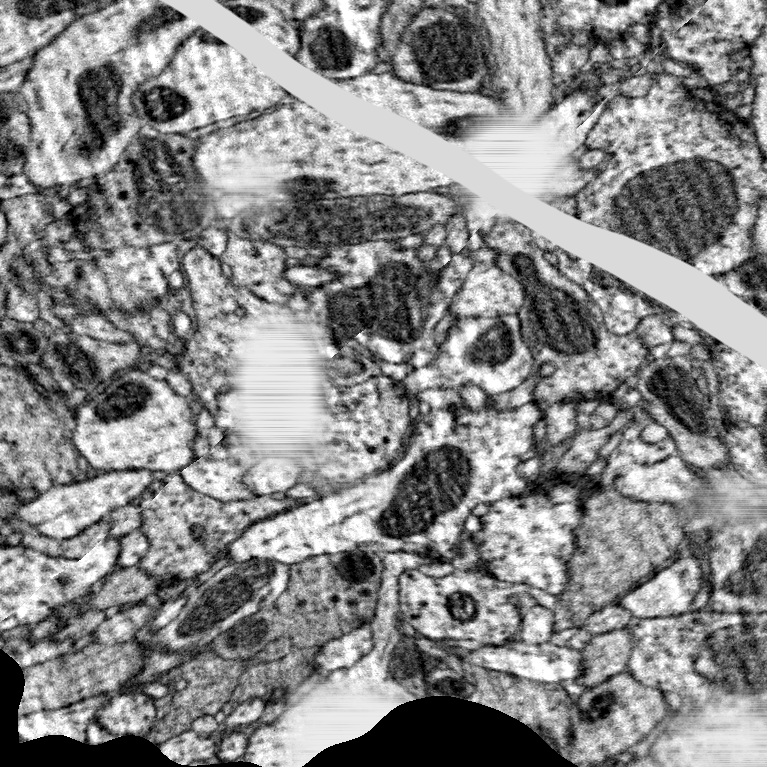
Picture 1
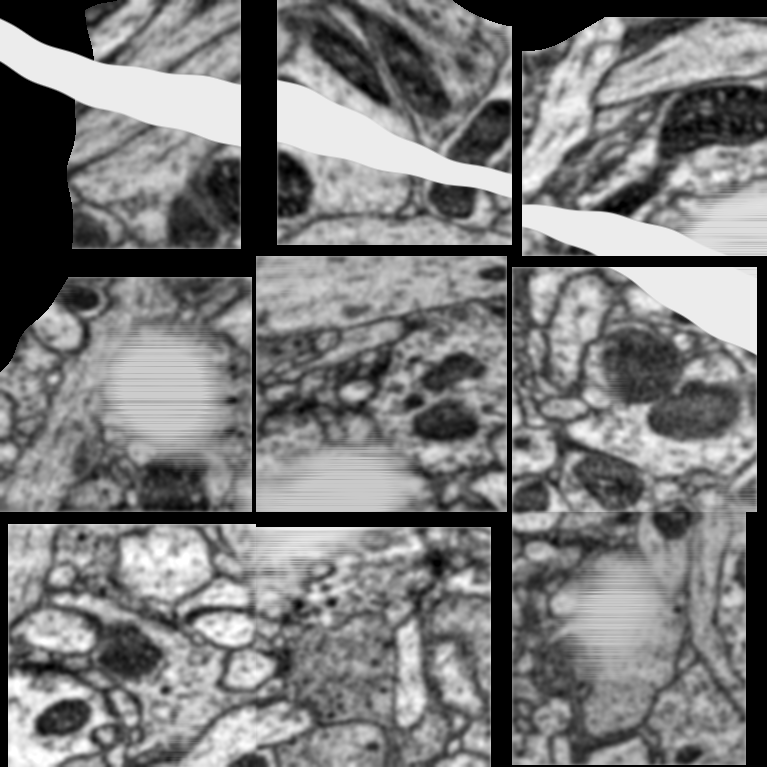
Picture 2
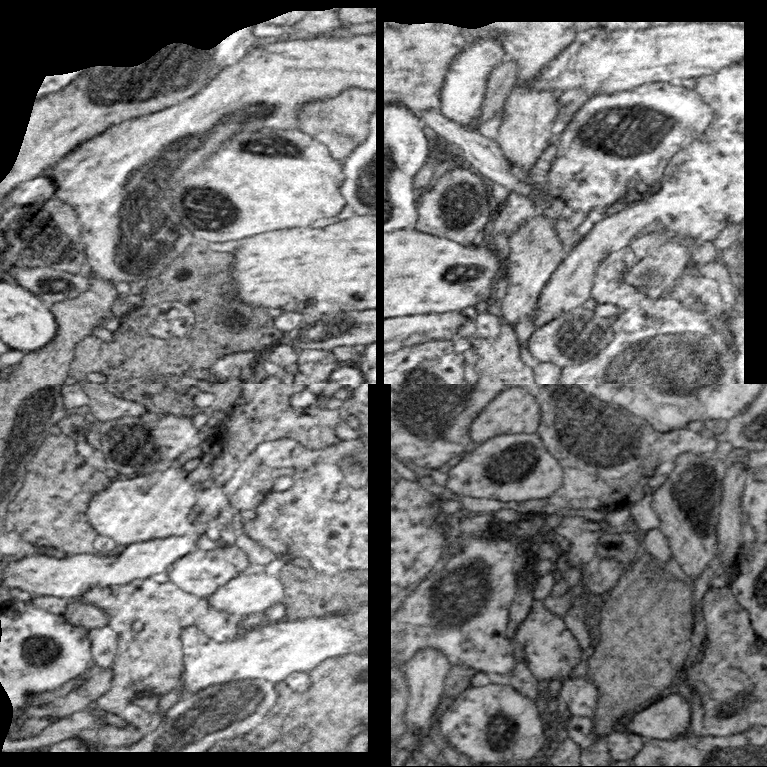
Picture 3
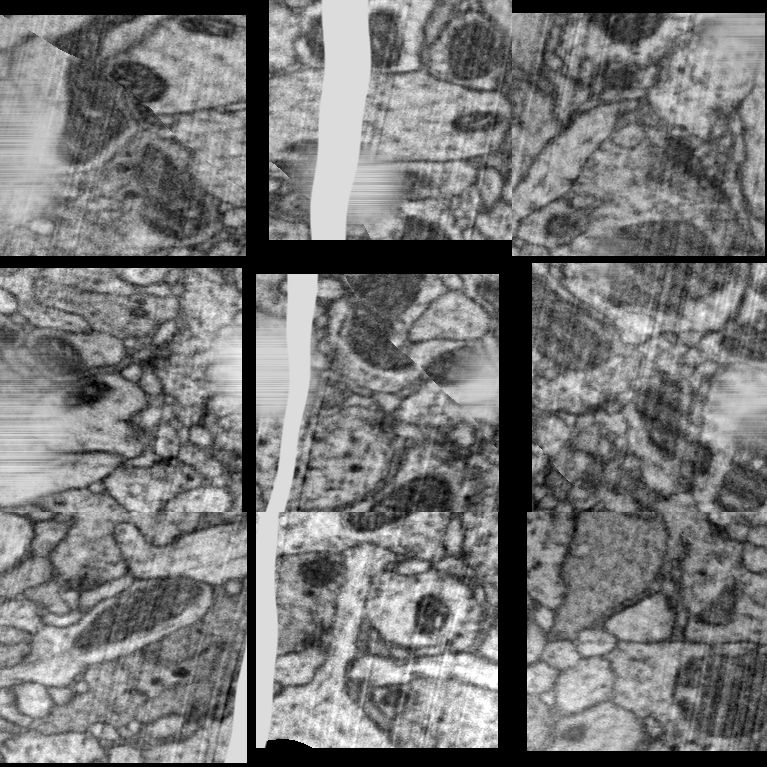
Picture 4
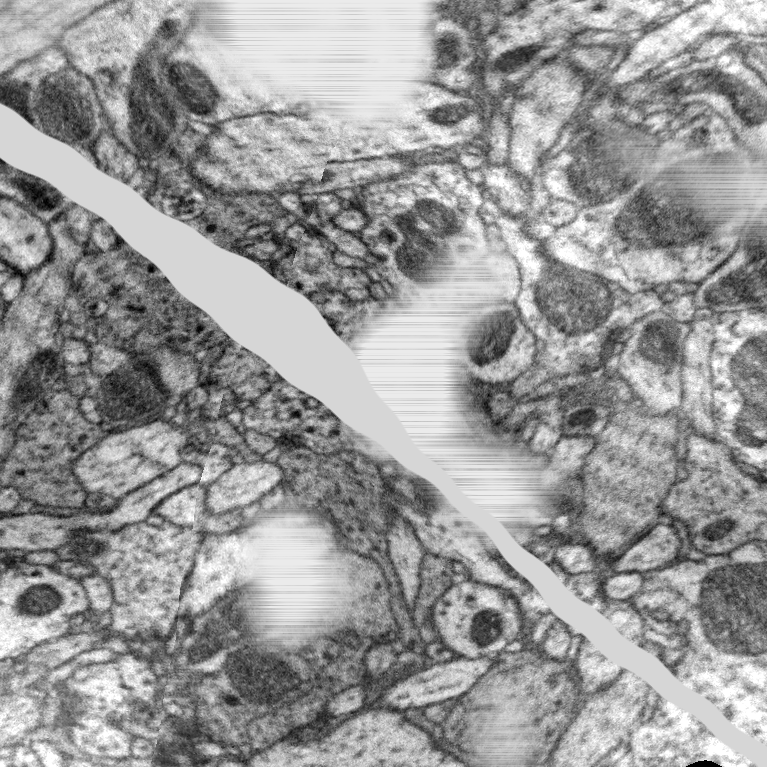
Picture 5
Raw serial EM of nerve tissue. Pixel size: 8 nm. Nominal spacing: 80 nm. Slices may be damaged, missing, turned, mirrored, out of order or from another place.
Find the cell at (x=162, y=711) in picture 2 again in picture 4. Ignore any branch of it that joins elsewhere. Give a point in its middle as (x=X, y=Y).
(x=88, y=558)

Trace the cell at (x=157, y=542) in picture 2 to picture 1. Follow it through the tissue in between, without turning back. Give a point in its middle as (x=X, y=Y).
(x=144, y=423)

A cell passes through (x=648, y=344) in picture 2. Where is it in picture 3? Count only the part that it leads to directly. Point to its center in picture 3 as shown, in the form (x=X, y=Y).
(x=574, y=338)

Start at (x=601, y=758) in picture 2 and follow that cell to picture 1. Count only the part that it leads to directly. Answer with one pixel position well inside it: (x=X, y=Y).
(x=671, y=592)

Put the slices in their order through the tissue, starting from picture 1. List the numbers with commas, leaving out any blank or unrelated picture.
1, 4, 3, 5, 2

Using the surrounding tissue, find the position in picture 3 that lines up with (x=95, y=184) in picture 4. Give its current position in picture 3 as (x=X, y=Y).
(x=162, y=294)

